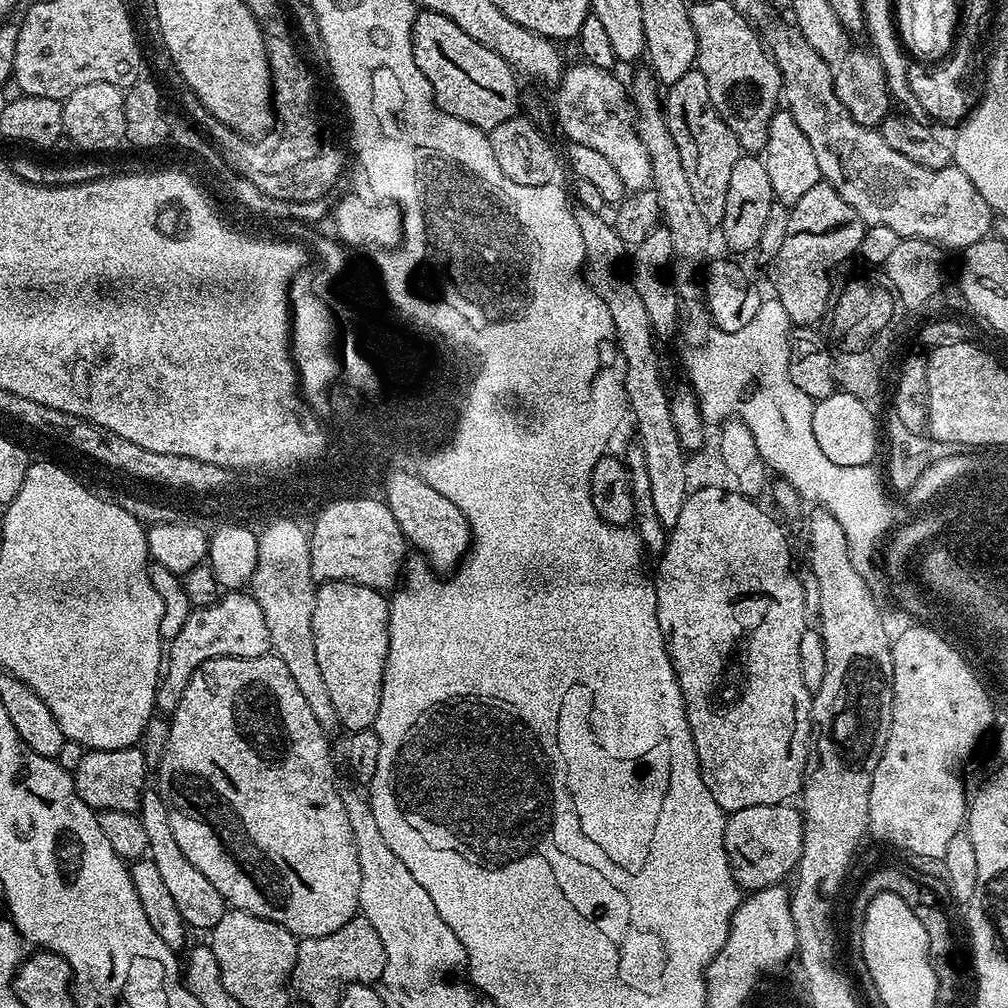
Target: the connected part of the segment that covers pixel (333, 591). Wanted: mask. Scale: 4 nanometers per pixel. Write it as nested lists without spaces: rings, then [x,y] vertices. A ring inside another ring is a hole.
[[[330,580],[321,583],[316,589],[314,651],[318,654],[318,670],[322,670],[322,679],[326,681],[330,702],[334,702],[339,727],[348,728],[349,733],[372,728],[378,718],[384,667],[388,657],[388,606],[389,601],[383,591],[376,591],[349,580]]]

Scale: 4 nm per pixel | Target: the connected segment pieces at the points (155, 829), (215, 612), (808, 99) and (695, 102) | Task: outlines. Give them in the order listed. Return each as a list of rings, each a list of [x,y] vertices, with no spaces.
[[[145,790],[141,794],[138,815],[146,829],[147,855],[154,862],[154,866],[158,866],[162,883],[168,887],[185,924],[192,930],[211,930],[225,914],[224,899],[222,894],[218,894],[218,890],[214,890],[207,878],[186,859],[186,854],[182,854],[178,842],[174,842],[174,830],[170,830],[170,814],[166,810],[166,802],[162,802],[159,791]]]
[[[228,590],[217,598],[210,606],[193,608],[191,614],[186,618],[182,630],[174,634],[166,648],[166,663],[162,668],[160,684],[156,687],[156,707],[164,714],[170,714],[182,702],[182,694],[186,694],[186,682],[210,658],[219,656],[233,656],[234,658],[258,658],[266,656],[272,652],[272,643],[270,642],[270,630],[266,626],[266,618],[262,618],[262,606],[244,590]]]
[[[776,20],[766,21],[764,28],[762,27],[762,39],[773,62],[776,63],[780,71],[782,77],[782,96],[786,101],[787,111],[791,112],[794,122],[798,122],[798,130],[802,130],[802,134],[806,134],[806,138],[810,138],[810,146],[814,150],[814,158],[818,158],[818,170],[821,177],[830,186],[834,186],[834,190],[838,190],[838,194],[842,194],[842,198],[846,198],[846,202],[850,202],[850,206],[854,206],[858,218],[862,218],[865,225],[890,226],[890,230],[894,230],[894,234],[898,234],[902,238],[929,240],[931,244],[937,245],[944,250],[947,250],[947,248],[957,248],[957,250],[969,248],[974,242],[985,239],[993,231],[994,210],[986,202],[986,198],[982,198],[982,194],[978,194],[977,188],[974,187],[974,182],[970,182],[970,178],[966,178],[966,174],[962,174],[960,168],[955,166],[927,168],[918,162],[910,162],[910,158],[906,158],[906,154],[898,154],[898,150],[893,150],[886,143],[886,138],[882,138],[882,134],[877,129],[862,126],[858,122],[854,122],[854,118],[850,118],[850,114],[846,114],[846,106],[842,106],[842,102],[834,90],[834,82],[832,81],[834,75],[833,65],[828,64],[822,58],[822,54],[818,54],[818,50],[814,50],[814,46],[810,46],[810,42],[806,42],[806,38],[802,38],[802,34],[791,23],[779,24]]]
[[[694,66],[682,74],[678,82],[667,85],[662,107],[670,138],[674,138],[678,146],[682,170],[686,170],[690,194],[694,194],[694,203],[708,224],[723,225],[726,190],[730,190],[730,174],[734,171],[734,162],[738,162],[742,155],[742,149],[734,130],[722,122],[718,110],[714,110],[714,102],[710,102],[710,86],[706,86],[706,74]]]

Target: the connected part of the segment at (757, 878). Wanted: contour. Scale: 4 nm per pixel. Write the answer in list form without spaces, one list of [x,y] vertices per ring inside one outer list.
[[[788,802],[750,806],[725,819],[724,848],[741,889],[754,893],[763,888],[774,888],[795,873],[802,850],[804,818],[801,809],[792,806]]]

